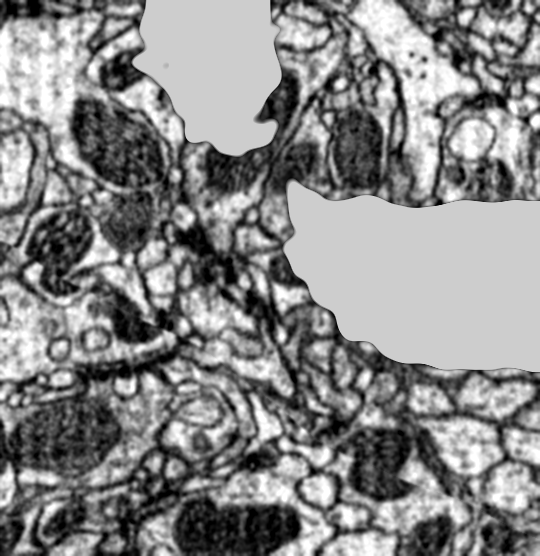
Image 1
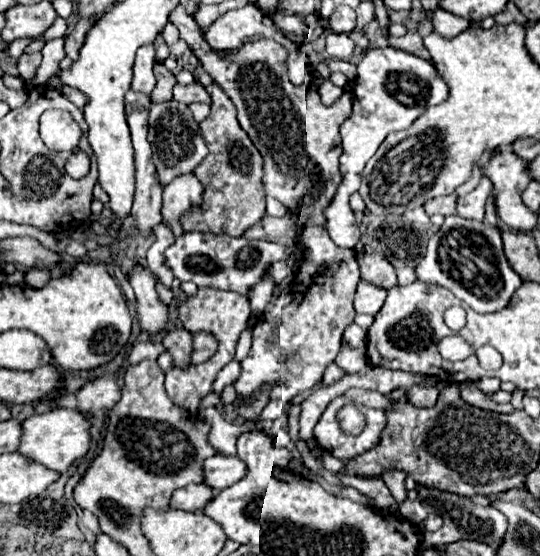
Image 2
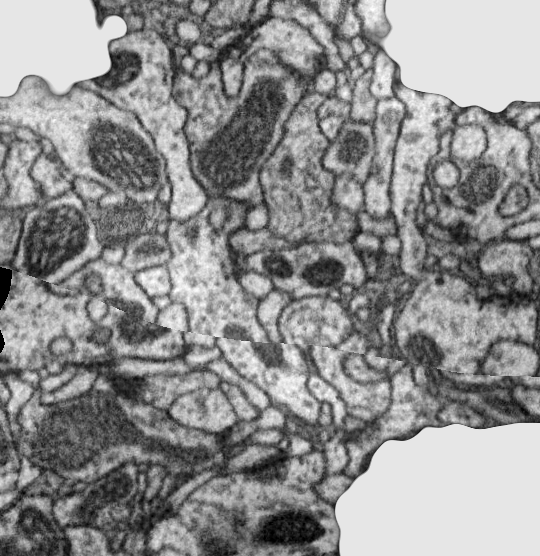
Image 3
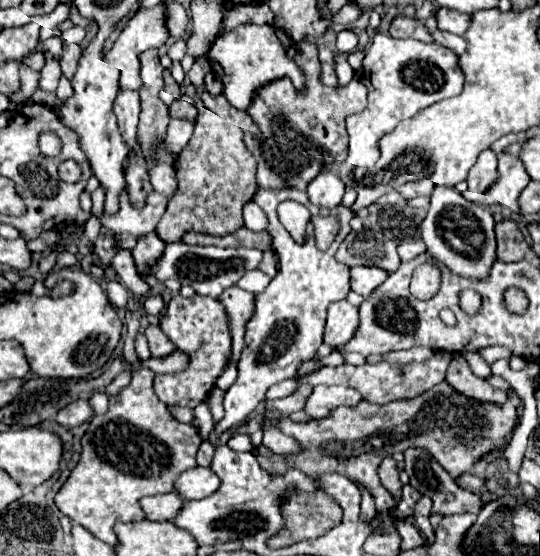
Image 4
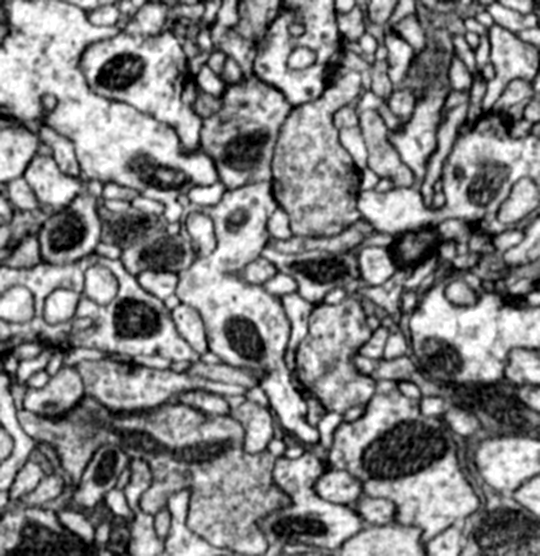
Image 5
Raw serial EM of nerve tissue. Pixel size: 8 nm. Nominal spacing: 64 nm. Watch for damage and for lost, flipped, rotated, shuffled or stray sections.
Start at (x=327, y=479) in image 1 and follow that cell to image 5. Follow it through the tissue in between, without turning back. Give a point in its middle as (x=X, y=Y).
(x=338, y=487)

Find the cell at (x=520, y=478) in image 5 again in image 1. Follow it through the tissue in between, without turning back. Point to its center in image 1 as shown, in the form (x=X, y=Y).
(x=464, y=445)

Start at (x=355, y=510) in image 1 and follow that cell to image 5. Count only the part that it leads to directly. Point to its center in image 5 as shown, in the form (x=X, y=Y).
(x=373, y=512)

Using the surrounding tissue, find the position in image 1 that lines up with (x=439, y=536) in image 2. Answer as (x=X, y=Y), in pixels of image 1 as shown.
(x=109, y=526)

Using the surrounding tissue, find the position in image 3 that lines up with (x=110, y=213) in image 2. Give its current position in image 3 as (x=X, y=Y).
(x=416, y=225)

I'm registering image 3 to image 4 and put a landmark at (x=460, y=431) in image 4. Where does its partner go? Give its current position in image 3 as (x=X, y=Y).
(x=83, y=438)

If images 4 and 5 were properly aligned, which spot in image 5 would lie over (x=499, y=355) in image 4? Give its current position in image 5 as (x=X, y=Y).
(x=30, y=359)

